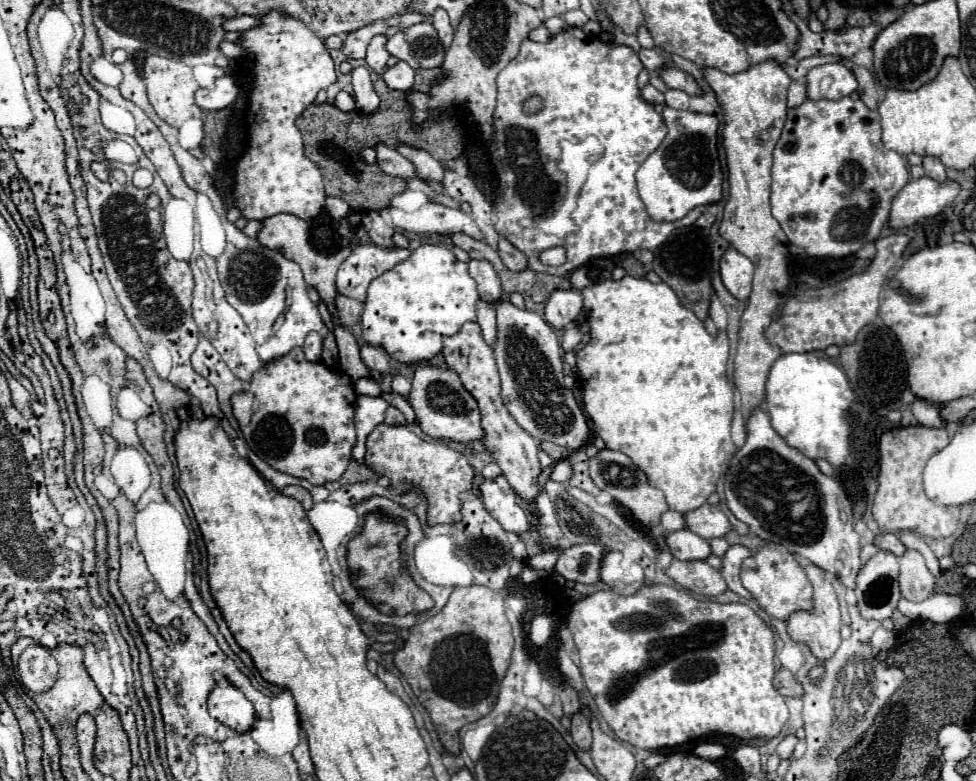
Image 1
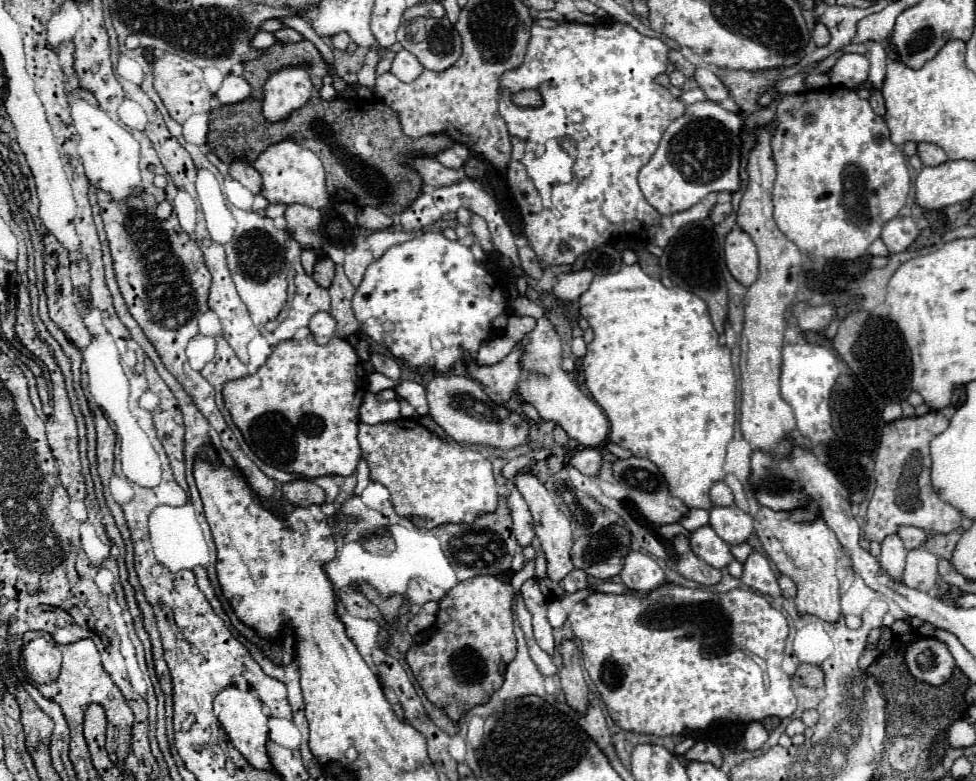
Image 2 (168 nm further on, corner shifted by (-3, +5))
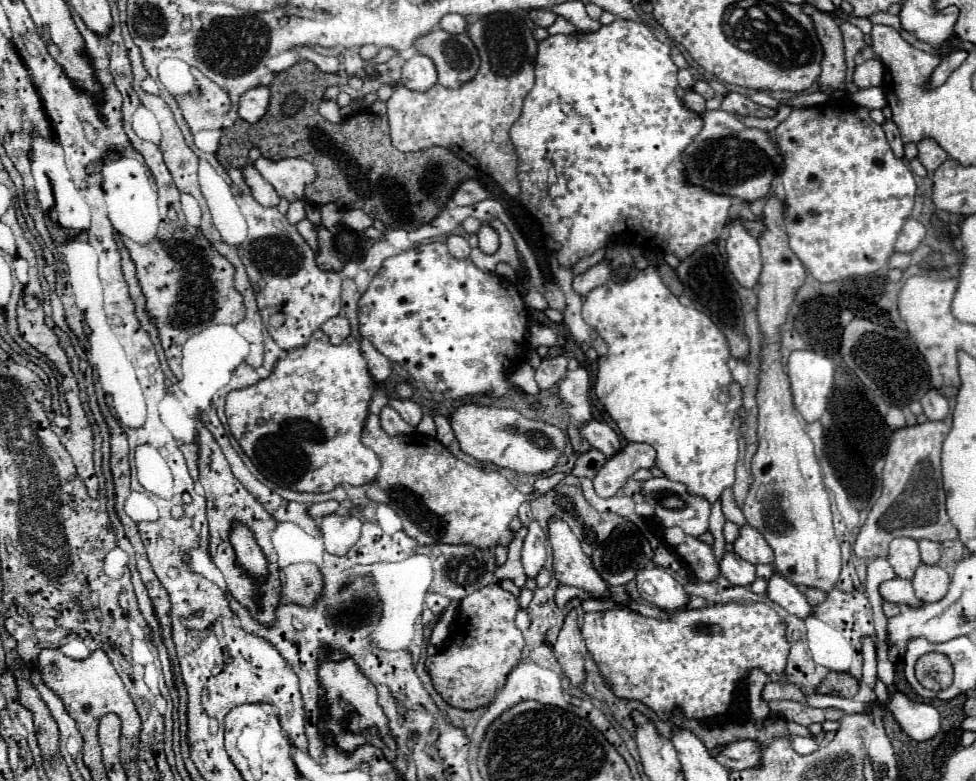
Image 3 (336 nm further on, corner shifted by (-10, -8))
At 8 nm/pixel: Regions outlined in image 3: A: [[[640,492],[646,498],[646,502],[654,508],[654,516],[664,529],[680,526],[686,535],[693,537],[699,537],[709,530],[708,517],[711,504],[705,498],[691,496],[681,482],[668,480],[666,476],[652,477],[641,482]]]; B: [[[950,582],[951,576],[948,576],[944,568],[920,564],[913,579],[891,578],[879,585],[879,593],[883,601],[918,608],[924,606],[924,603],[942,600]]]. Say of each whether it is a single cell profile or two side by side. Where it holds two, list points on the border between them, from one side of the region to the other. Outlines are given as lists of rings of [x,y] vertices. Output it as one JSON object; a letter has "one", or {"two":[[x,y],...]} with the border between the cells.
{"A":"one","B":{"two":[[911,580],[911,586],[915,595],[925,602]]}}

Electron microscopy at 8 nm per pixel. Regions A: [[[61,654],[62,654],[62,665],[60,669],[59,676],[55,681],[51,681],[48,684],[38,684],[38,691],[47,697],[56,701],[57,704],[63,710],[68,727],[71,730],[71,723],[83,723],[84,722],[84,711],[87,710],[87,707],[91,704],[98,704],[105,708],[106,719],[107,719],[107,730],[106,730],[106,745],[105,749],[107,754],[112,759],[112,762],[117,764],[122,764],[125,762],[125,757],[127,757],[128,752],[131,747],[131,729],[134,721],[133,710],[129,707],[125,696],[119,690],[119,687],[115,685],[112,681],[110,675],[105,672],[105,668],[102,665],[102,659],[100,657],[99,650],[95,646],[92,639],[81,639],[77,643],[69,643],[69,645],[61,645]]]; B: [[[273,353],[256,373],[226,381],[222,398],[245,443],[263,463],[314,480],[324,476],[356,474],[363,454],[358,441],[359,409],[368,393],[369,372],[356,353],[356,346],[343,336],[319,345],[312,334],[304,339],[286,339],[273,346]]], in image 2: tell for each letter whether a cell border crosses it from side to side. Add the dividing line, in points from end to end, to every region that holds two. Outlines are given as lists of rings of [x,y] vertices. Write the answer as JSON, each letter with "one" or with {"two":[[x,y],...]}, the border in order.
{"A":"one","B":"one"}

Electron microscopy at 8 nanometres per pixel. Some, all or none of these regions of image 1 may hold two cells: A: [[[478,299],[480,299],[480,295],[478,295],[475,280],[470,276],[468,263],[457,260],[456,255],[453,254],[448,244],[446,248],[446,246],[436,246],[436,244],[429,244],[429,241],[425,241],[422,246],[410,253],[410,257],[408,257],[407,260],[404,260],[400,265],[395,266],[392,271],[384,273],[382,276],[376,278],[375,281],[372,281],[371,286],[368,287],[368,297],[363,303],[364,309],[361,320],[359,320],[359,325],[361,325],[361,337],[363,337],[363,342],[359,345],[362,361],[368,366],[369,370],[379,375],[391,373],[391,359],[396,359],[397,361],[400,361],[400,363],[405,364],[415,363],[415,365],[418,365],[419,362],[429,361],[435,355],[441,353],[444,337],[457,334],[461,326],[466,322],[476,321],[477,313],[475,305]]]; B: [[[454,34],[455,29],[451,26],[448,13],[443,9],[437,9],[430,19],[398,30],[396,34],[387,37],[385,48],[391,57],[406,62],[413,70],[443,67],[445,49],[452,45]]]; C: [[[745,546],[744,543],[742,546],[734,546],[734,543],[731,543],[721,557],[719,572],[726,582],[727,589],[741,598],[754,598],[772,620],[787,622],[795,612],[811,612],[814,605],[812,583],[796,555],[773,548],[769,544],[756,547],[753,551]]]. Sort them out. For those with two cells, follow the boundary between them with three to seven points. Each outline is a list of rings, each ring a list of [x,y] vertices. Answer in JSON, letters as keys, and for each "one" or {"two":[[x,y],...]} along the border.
{"A":{"two":[[363,342],[380,346],[390,359]]},"B":{"two":[[430,19],[436,37],[444,49]]},"C":{"two":[[753,552],[741,562],[739,569],[740,583],[751,596]]}}

